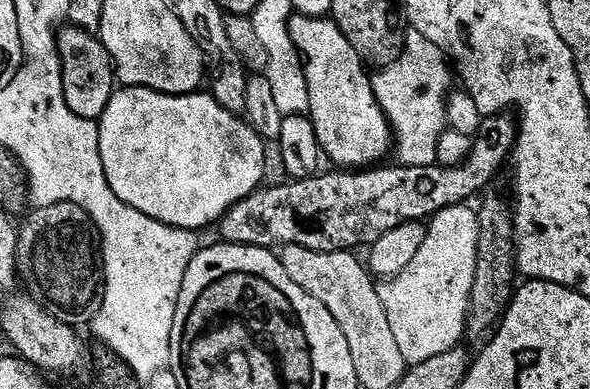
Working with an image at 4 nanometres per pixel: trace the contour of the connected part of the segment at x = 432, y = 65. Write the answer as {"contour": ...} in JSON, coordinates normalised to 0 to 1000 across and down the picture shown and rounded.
{"contour":[[[695,77],[686,93],[686,134],[669,167],[644,175],[631,195],[632,247],[653,285],[666,332],[671,416],[683,429],[731,429],[741,419],[744,352],[758,332],[754,267],[764,242],[764,165],[744,116],[724,105],[717,85]]]}

